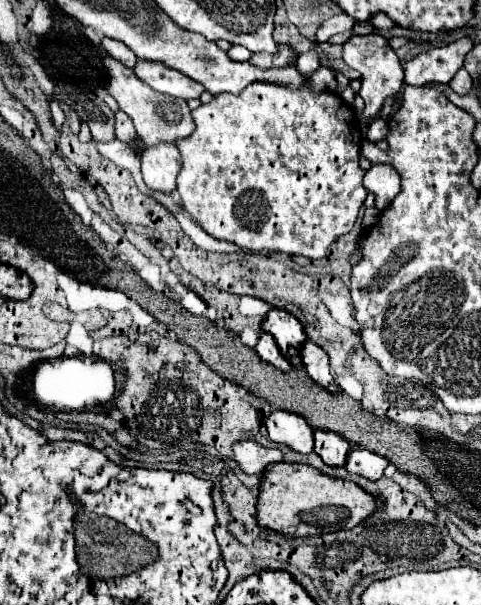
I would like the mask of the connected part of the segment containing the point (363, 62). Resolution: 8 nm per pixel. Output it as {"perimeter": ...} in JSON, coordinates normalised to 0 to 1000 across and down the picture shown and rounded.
{"perimeter":[[[769,55],[769,58],[732,58],[719,71],[715,71],[715,101],[723,111],[748,117],[753,124],[753,144],[748,144],[748,160],[757,164],[761,177],[748,187],[748,200],[753,203],[769,203],[778,193],[786,193],[790,177],[798,170],[802,160],[819,157],[836,134],[840,134],[840,111],[832,104],[832,98],[823,94],[819,81],[811,81],[807,64],[786,58],[786,55]]]}

